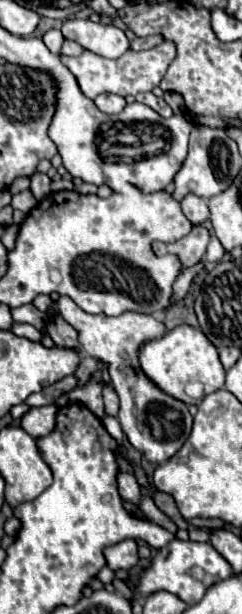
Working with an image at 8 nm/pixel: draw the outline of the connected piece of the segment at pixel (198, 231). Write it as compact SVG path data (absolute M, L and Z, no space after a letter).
M193 226L193 230L183 236L181 240L175 242L155 242L151 248L155 252L155 256L163 256L163 254L175 254L181 262L181 272L199 264L205 258L207 252L207 244L211 240L209 230L201 228L201 226Z

